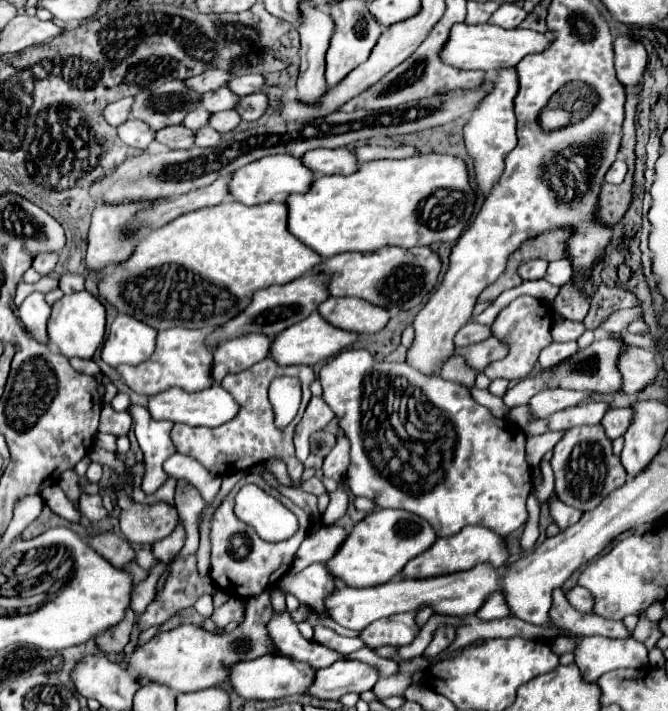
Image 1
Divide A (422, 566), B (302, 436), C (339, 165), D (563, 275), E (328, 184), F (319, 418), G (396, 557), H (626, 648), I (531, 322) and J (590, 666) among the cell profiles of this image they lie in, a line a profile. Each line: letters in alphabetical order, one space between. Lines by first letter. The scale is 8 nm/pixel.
A
B F
C
D
E
G
H J
I

